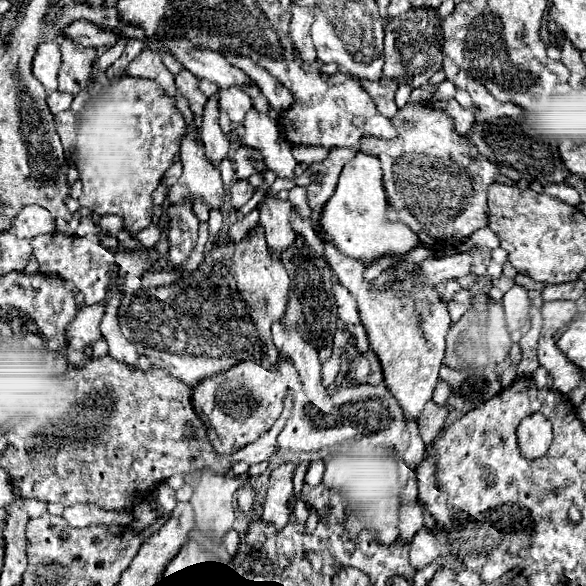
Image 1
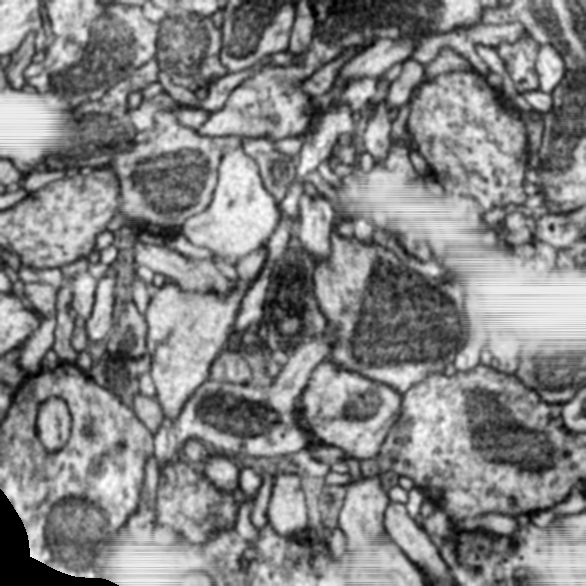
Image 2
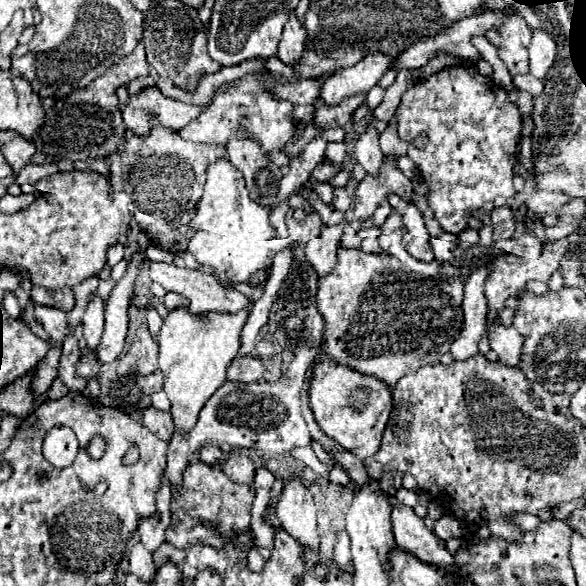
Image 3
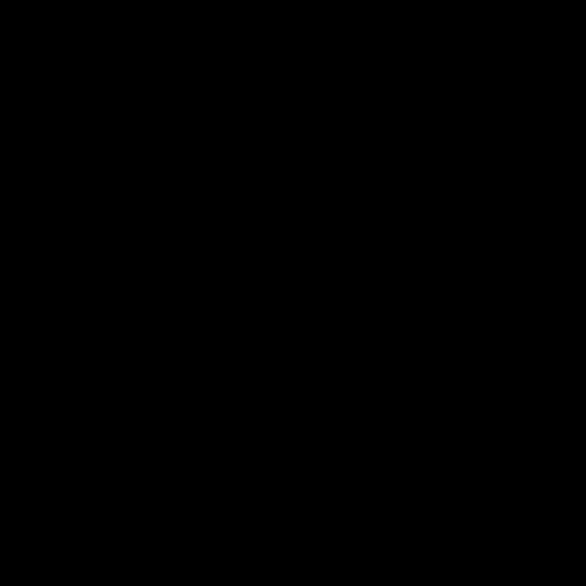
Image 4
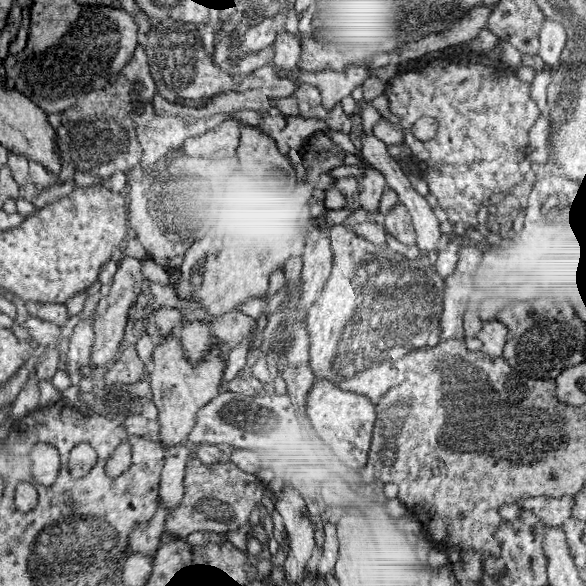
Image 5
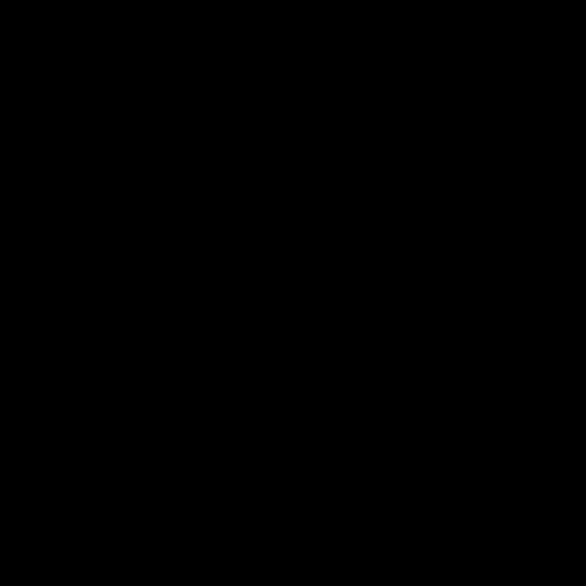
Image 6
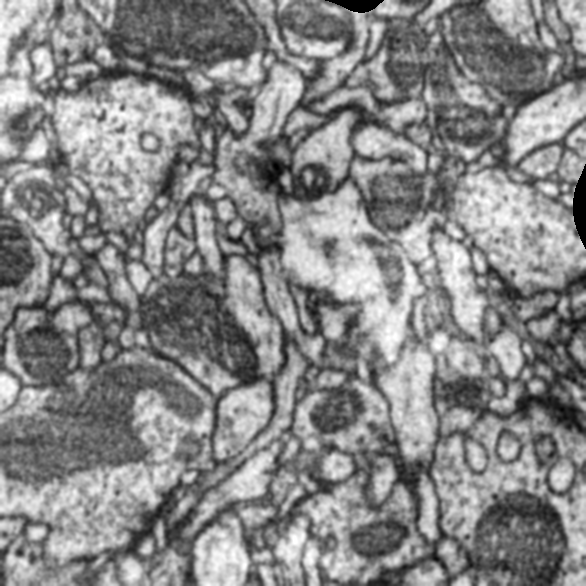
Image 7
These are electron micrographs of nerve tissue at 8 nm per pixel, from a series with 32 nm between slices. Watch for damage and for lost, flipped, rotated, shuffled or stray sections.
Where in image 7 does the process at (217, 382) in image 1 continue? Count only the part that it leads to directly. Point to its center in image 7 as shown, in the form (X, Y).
(242, 413)

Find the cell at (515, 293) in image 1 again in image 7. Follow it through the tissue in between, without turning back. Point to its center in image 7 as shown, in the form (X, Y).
(505, 346)

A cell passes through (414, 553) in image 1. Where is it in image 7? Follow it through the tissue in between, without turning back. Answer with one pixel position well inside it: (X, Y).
(461, 584)

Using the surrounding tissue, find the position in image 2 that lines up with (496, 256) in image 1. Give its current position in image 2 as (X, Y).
(108, 239)

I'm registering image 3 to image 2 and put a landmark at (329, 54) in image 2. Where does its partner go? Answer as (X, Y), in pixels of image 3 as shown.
(318, 65)

